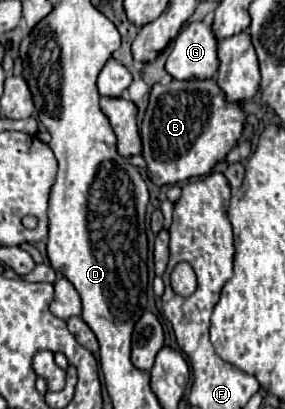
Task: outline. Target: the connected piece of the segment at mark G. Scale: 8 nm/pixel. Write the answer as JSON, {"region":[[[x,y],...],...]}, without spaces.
{"region":[[[193,21],[181,29],[165,69],[179,81],[217,75],[217,37],[207,21]]]}

